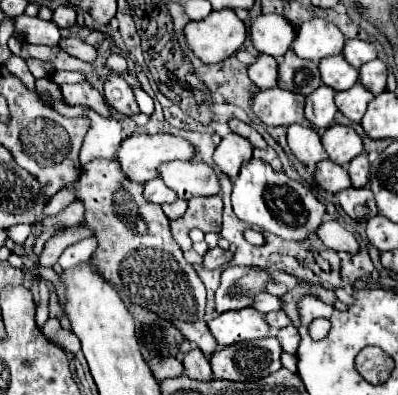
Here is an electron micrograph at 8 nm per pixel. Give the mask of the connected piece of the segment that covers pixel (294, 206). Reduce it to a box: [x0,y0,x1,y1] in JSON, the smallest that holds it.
[232,159,326,241]

